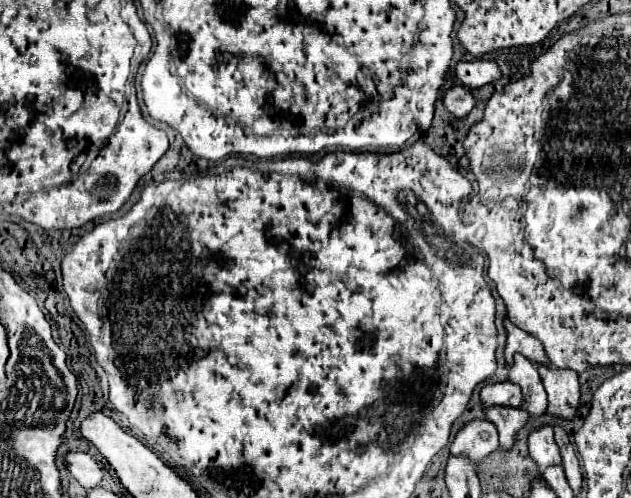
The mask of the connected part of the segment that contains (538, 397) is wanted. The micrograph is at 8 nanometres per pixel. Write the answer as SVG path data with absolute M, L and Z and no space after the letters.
M521 354L517 356L515 366L509 370L509 380L523 392L521 410L529 412L531 416L541 416L547 410L547 394L541 384L541 376L531 362L521 358Z

